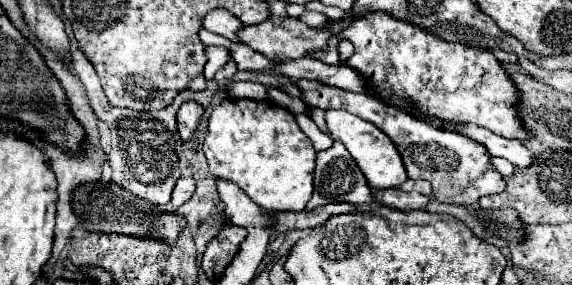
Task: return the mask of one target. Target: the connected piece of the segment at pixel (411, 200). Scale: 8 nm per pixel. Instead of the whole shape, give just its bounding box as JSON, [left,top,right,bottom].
[375,189,429,209]

